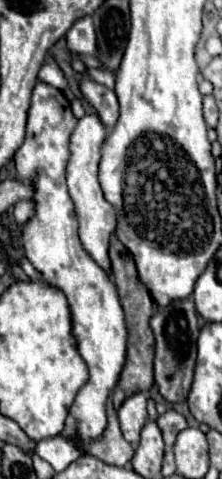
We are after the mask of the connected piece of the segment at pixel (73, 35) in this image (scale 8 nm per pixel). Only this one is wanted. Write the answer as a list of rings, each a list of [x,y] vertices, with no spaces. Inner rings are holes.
[[[82,17],[74,27],[66,33],[66,41],[72,53],[78,55],[98,55],[98,43],[96,43],[96,29],[92,25],[92,17]]]

